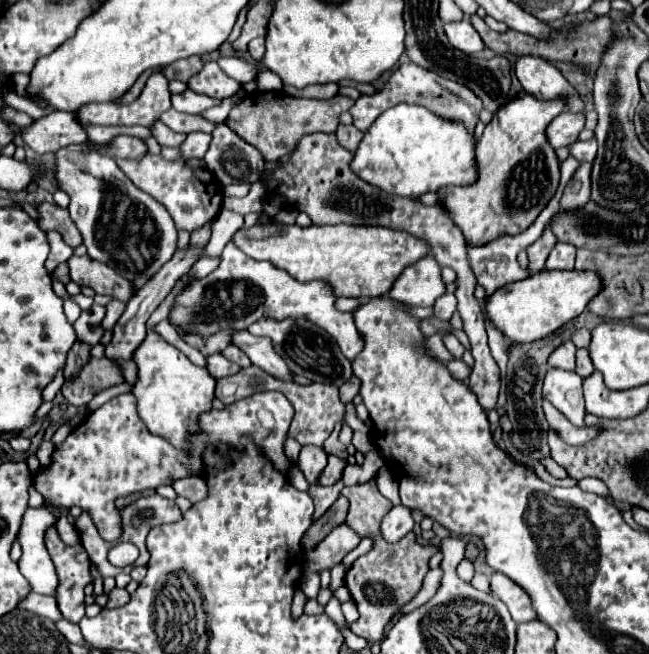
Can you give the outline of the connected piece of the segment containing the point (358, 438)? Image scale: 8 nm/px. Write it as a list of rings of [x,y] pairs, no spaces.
[[[347,406],[347,412],[345,412],[345,424],[349,424],[353,428],[353,446],[359,450],[359,452],[369,452],[373,446],[373,440],[371,440],[371,430],[357,418],[357,412],[355,412],[355,406]]]

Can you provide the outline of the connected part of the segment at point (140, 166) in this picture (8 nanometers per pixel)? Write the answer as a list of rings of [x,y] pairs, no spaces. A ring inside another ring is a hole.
[[[191,132],[187,134],[185,142],[181,144],[181,156],[179,160],[165,160],[155,154],[143,156],[143,160],[115,160],[119,168],[125,172],[125,176],[143,192],[153,196],[159,204],[165,206],[165,210],[171,214],[177,230],[193,232],[195,228],[205,226],[211,222],[223,204],[223,186],[201,166],[189,166],[189,160],[203,158],[209,148],[211,136],[205,132]]]

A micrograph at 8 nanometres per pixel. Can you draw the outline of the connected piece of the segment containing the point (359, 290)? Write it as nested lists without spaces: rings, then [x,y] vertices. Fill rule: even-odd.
[[[267,224],[253,228],[241,228],[233,242],[253,260],[267,260],[277,268],[287,270],[299,282],[325,280],[335,290],[335,296],[375,298],[391,290],[391,284],[399,278],[403,268],[431,254],[431,246],[403,230],[391,230],[383,226],[279,226]]]

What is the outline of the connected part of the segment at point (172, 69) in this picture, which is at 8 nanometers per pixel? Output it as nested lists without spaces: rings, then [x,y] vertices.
[[[191,56],[191,58],[185,58],[185,60],[177,60],[169,66],[163,66],[161,72],[169,78],[169,80],[179,80],[179,82],[189,82],[189,78],[199,72],[203,68],[203,60],[199,56]]]

